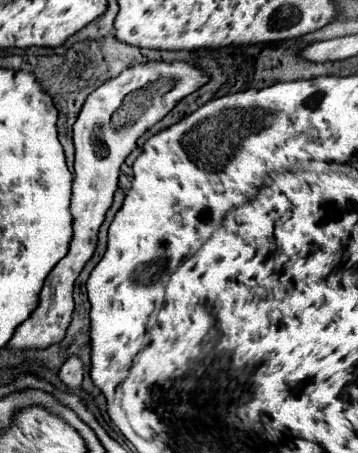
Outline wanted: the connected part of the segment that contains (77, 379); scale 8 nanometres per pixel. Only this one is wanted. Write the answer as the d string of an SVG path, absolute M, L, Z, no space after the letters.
M70 356L70 358L62 364L58 376L60 376L60 380L62 380L64 384L68 384L70 388L78 388L78 386L82 384L82 376L84 376L84 364L82 364L82 360L80 360L78 356Z

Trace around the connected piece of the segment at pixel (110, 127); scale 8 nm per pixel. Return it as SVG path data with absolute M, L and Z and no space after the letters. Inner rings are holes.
M150 62L134 64L124 70L120 76L108 80L96 92L92 92L74 124L74 184L72 184L72 240L68 254L54 266L48 274L42 292L38 296L38 306L24 320L14 336L8 342L8 348L46 348L54 342L60 342L66 334L66 328L72 320L72 288L84 264L92 258L98 238L98 228L104 222L104 214L112 204L112 196L118 184L118 172L126 156L136 148L140 136L160 122L184 96L198 90L208 82L208 76L202 74L194 64L186 62ZM126 102L136 102L126 106Z

